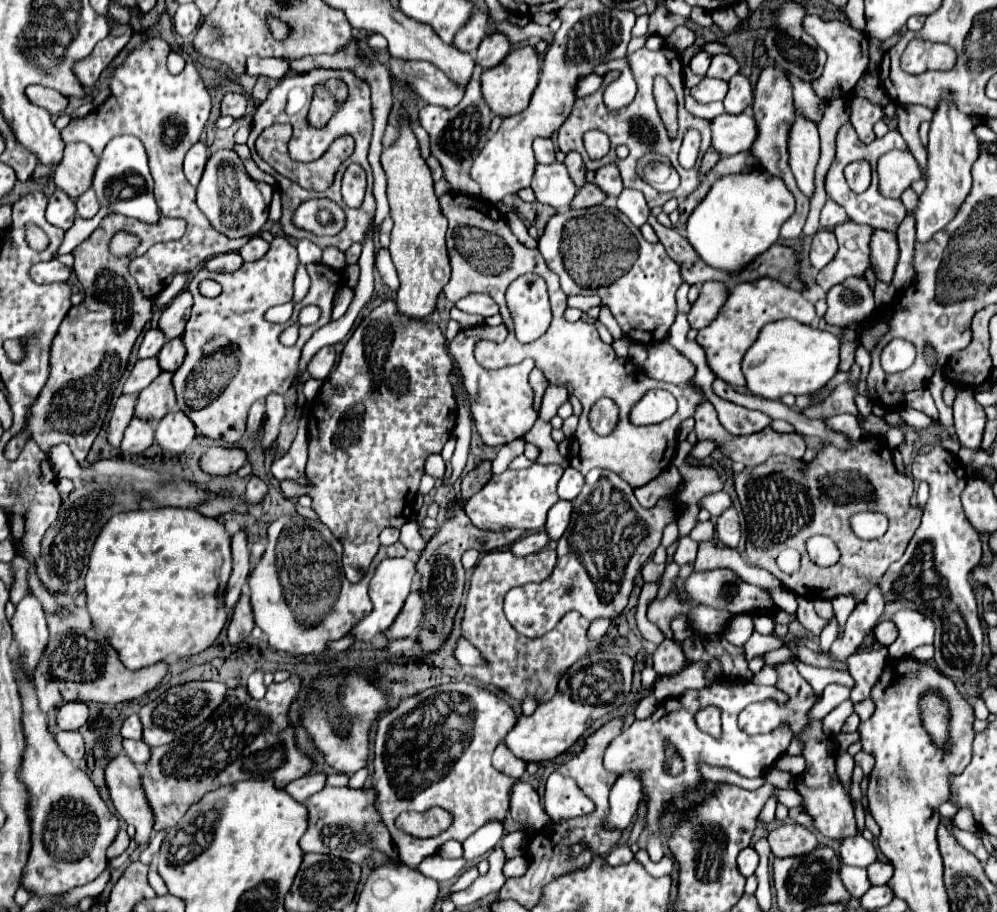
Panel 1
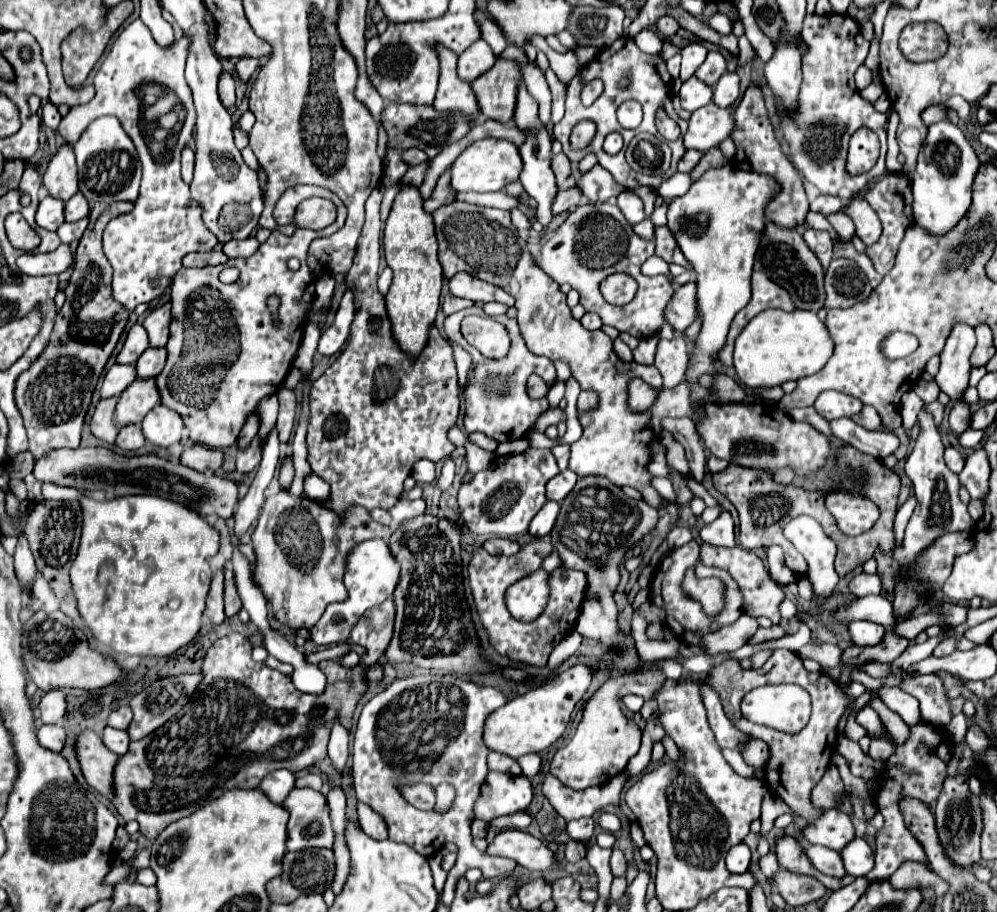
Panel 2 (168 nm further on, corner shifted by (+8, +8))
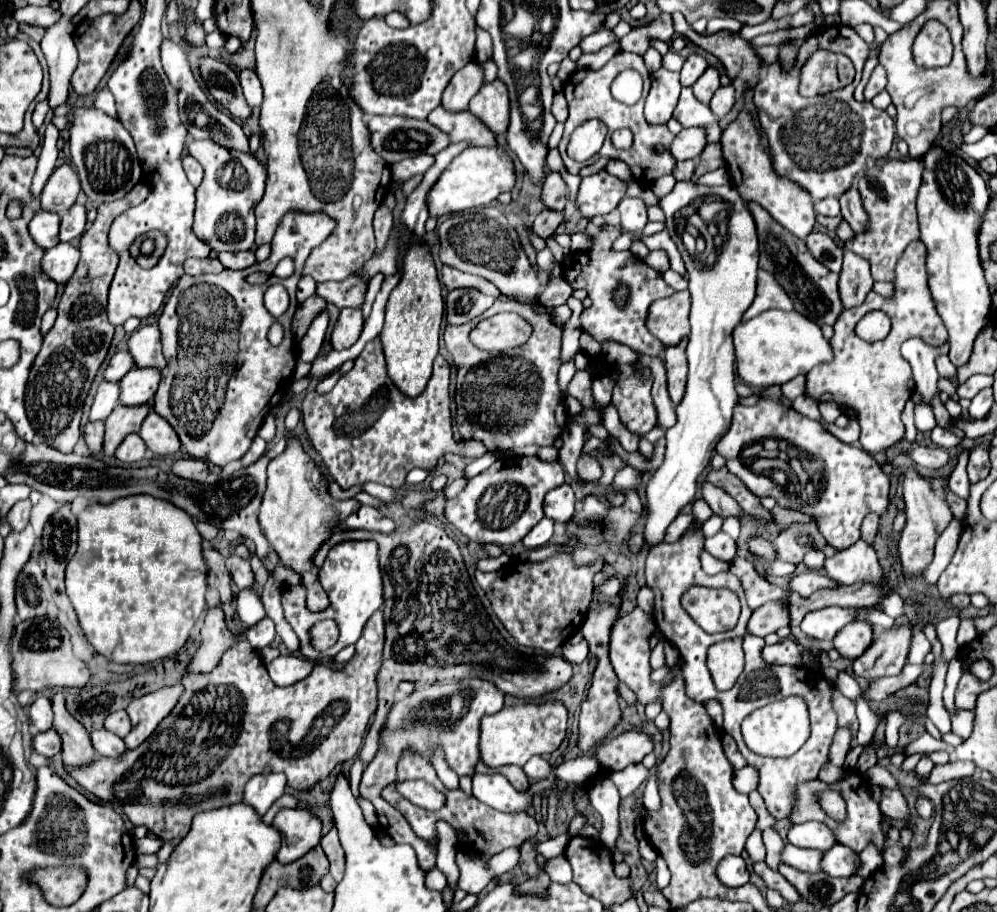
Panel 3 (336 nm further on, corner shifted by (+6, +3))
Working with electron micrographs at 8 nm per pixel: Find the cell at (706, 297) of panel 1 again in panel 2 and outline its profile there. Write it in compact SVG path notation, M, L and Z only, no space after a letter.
M689 281L681 285L675 295L671 297L667 309L665 309L665 319L667 323L673 325L677 333L683 333L697 317L695 311L695 283Z

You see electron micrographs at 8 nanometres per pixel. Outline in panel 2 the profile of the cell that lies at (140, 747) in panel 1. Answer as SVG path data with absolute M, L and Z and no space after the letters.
M105 727L103 735L101 735L103 743L117 755L125 755L127 753L127 747L129 747L129 735L125 731L119 731L119 729L111 729L111 727Z

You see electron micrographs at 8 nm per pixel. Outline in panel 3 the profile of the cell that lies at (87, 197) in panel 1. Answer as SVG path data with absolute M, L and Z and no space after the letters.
M75 204L69 208L67 214L61 216L61 230L59 230L59 240L61 242L71 242L75 238L79 238L85 230L85 222L87 222L87 212L83 204Z

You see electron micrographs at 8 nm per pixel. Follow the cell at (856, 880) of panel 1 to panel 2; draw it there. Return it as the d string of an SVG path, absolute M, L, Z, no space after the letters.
M809 845L805 847L807 857L811 859L811 863L825 875L843 879L847 877L847 873L843 871L843 861L839 859L837 851L831 851L829 847L819 847L819 845Z

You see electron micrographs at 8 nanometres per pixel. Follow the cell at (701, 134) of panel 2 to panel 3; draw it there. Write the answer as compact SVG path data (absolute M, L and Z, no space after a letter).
M685 128L673 138L669 152L675 160L691 160L701 154L705 144L707 144L707 140L705 140L705 132L701 128Z

